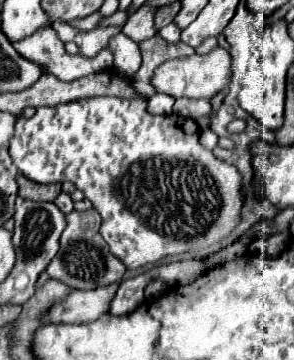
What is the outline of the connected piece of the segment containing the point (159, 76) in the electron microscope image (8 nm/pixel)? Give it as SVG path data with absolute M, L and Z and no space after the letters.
M217 46L209 54L193 54L185 58L175 58L161 64L153 74L153 86L157 92L169 94L173 98L189 96L189 98L211 98L217 92L225 90L231 82L231 54L229 50Z

